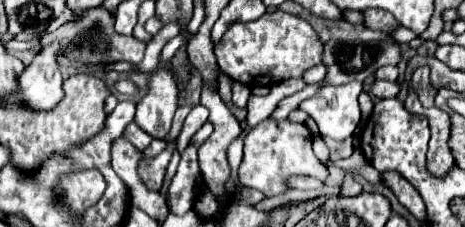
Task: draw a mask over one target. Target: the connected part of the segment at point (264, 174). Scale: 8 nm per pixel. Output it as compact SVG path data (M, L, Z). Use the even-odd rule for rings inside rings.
M267 118L249 130L245 136L245 154L239 166L239 182L243 186L259 188L265 196L275 196L287 190L287 178L291 174L307 174L319 180L327 178L327 168L317 160L311 150L311 132L305 124L291 120L273 120Z

